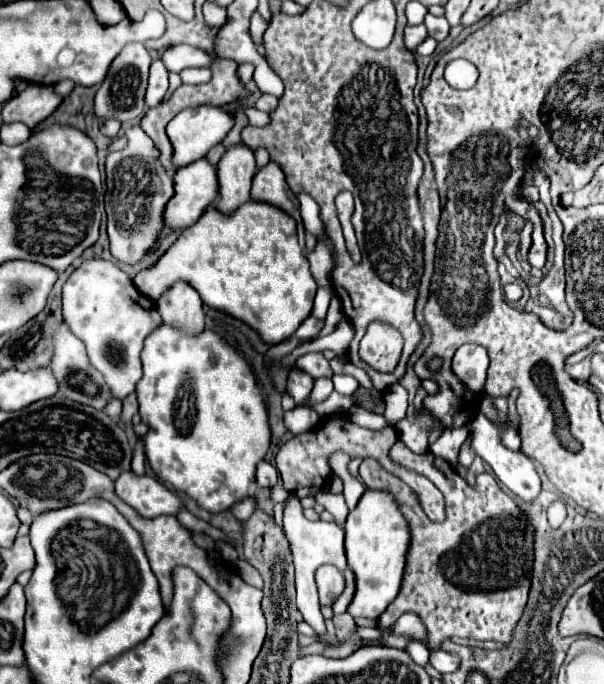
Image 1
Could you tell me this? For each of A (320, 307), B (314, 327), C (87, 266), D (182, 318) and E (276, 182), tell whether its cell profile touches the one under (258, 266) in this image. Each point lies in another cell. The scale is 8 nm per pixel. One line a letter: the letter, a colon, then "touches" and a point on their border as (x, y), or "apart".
A: touches (313, 300)
B: touches (300, 323)
C: touches (140, 291)
D: touches (190, 284)
E: touches (287, 213)

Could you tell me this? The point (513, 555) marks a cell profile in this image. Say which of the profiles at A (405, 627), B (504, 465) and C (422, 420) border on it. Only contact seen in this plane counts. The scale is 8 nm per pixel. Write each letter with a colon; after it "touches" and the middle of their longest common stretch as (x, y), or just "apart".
A: touches (409, 635)
B: touches (493, 475)
C: touches (411, 450)

